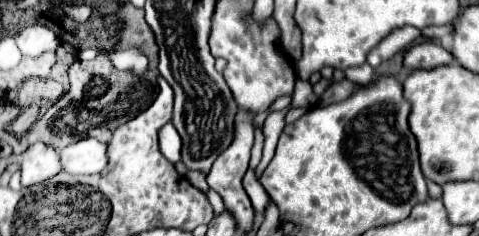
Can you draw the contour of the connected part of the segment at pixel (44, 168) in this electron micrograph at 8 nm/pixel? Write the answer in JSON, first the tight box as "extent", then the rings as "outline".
{"extent":[21,143,61,187],"outline":[[[35,143],[23,155],[21,185],[29,187],[35,183],[43,183],[59,171],[61,171],[61,163],[57,151],[53,147],[45,147],[43,143]]]}

